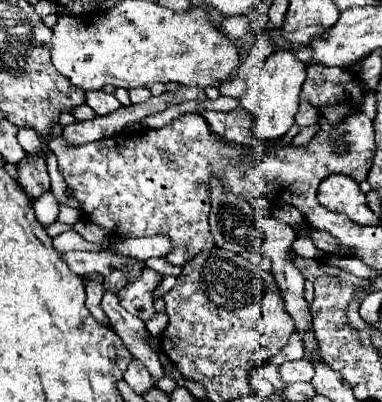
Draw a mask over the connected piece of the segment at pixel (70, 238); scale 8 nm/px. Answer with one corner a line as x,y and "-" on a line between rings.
68,229
60,235
56,235
52,239
54,249
64,253
64,251
102,251
108,249
106,245
96,245
96,243
88,243
86,239
82,239
82,235
78,235
74,229

